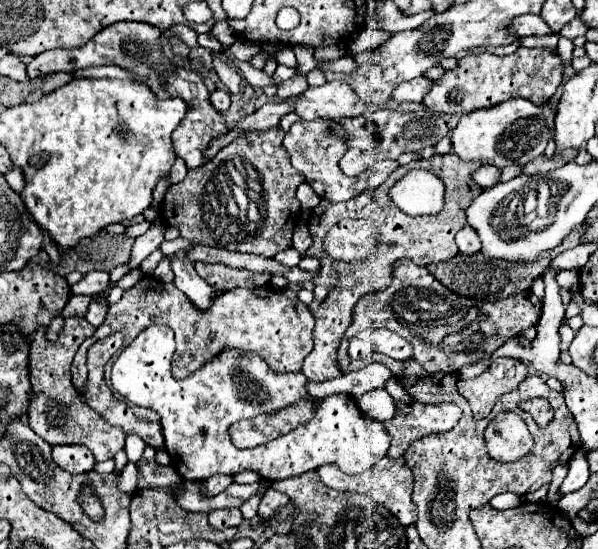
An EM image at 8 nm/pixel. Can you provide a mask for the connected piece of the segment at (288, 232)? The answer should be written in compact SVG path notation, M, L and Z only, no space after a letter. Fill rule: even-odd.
M274 127L266 131L246 131L240 133L230 145L222 147L214 159L208 161L208 165L202 165L200 169L188 171L186 179L166 191L166 197L160 205L160 219L168 227L180 229L180 235L188 239L190 243L210 245L210 247L222 247L236 253L254 253L264 257L274 257L276 253L288 249L292 245L292 231L298 223L300 215L300 203L296 199L296 187L304 181L304 175L300 175L288 161L288 153L284 153L282 147L284 131ZM236 187L240 187L246 193L246 205L238 207L236 203Z

